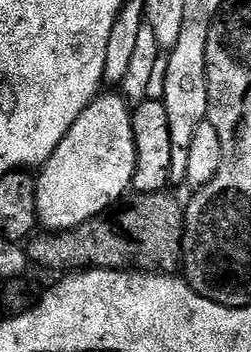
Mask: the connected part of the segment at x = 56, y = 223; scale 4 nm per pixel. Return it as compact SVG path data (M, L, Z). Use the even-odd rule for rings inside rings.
M112 91L106 93L97 96L96 100L88 104L86 111L74 119L74 127L66 131L62 143L54 147L47 163L39 166L36 177L36 220L47 232L65 233L68 229L94 219L99 213L111 209L132 189L136 166L132 109L120 95Z

